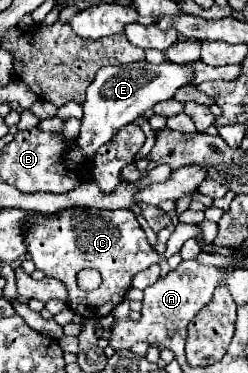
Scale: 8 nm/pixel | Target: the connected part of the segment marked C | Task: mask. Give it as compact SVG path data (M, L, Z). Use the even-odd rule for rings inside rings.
M66 208L56 214L42 214L42 212L30 212L28 216L28 228L24 230L24 242L28 248L28 254L32 256L32 262L38 270L42 270L48 278L58 278L68 286L70 294L70 308L74 314L86 316L86 318L102 318L110 314L116 304L122 302L126 296L132 278L140 272L150 268L152 264L160 264L166 256L158 256L158 252L148 244L144 230L140 228L136 216L130 210L96 210L96 208ZM82 268L96 268L102 274L102 286L94 292L80 292L76 286L76 274Z

